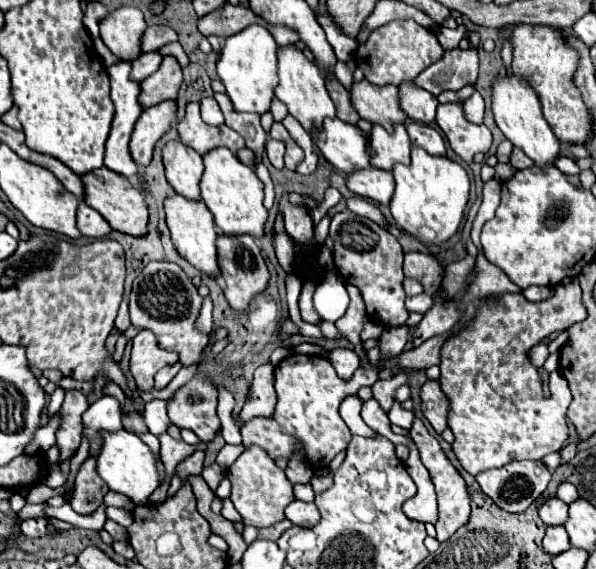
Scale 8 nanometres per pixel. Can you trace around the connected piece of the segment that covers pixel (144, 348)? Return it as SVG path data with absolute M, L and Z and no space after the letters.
M140 331L132 341L132 359L130 359L130 371L136 379L136 385L140 389L152 389L154 387L154 375L162 367L174 363L176 357L170 351L162 351L156 345L156 337L150 331Z

